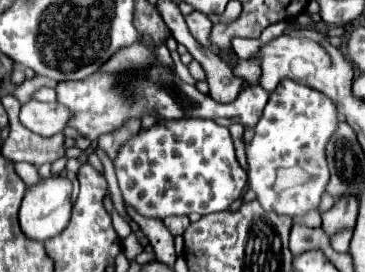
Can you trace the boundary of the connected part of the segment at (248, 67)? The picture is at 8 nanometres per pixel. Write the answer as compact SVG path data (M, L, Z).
M250 57L246 60L240 60L240 63L233 69L233 72L237 76L245 78L245 80L251 85L259 85L259 76L261 75L261 68L259 66L259 61L255 58Z

